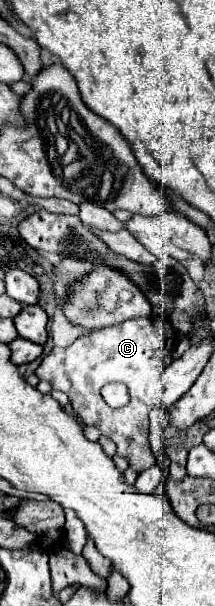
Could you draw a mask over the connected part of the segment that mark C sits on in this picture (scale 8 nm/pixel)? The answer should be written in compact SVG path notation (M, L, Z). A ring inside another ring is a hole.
M164 317L128 319L114 327L90 331L78 337L66 349L54 347L52 353L42 359L36 375L42 381L48 381L54 389L64 391L72 403L74 415L84 425L98 427L102 435L110 437L116 443L118 455L124 455L124 459L130 461L130 467L136 467L136 471L144 471L152 467L152 451L148 445L150 405L146 401L146 391L170 363L170 339L174 339L174 329ZM112 381L126 383L130 391L130 403L122 409L108 407L100 395L104 383Z

